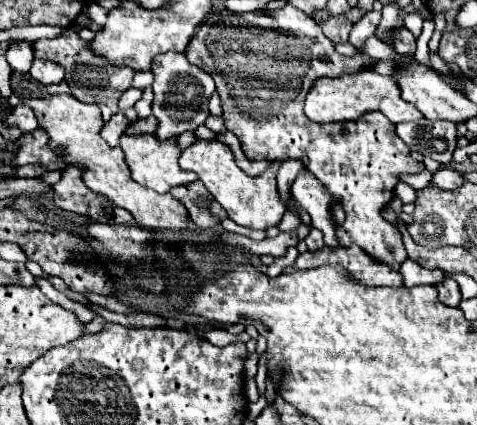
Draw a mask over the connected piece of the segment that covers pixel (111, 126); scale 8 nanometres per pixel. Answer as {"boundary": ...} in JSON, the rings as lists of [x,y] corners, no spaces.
{"boundary":[[[117,112],[117,114],[103,126],[101,136],[107,140],[109,146],[115,148],[115,146],[119,146],[119,138],[125,134],[125,130],[127,130],[129,124],[131,124],[129,116],[127,116],[125,112]]]}

